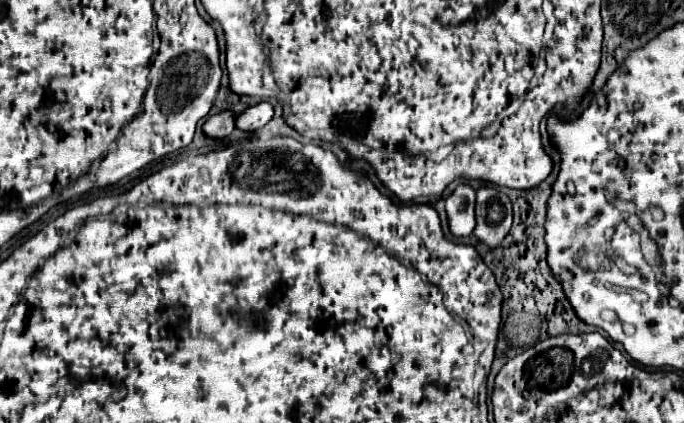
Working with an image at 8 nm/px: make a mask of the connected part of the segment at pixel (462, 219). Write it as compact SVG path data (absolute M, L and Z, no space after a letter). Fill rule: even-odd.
M459 185L445 199L449 229L455 237L471 235L475 229L475 189L471 185Z

